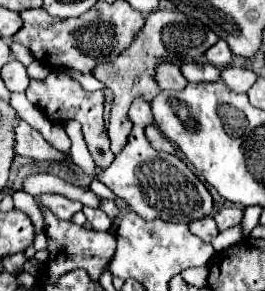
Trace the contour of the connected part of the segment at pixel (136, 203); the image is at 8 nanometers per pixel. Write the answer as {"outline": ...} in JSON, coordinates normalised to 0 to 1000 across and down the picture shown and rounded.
{"outline":[[[513,333],[491,368],[491,409],[506,423],[498,464],[423,567],[377,595],[377,622],[408,636],[430,670],[475,684],[491,698],[491,718],[551,759],[611,753],[649,766],[725,766],[777,739],[800,739],[808,691],[777,636],[702,574],[702,560],[687,560],[679,540],[604,526],[551,485],[536,436],[581,423],[566,354]]]}

